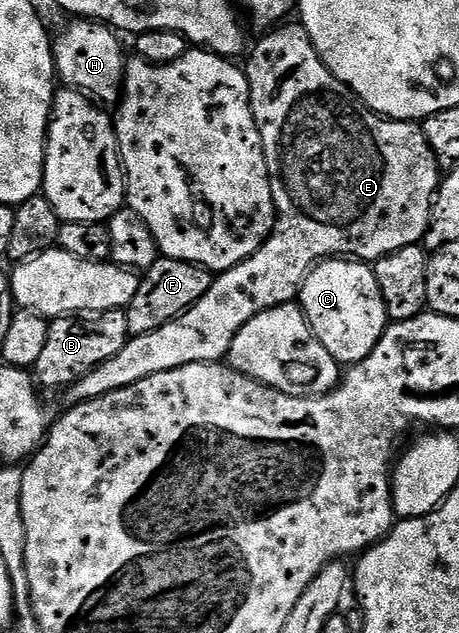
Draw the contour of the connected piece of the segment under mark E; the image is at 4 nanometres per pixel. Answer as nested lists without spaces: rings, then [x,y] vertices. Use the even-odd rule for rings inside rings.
[[[290,23],[267,31],[263,35],[267,36],[254,49],[249,49],[244,63],[255,113],[278,112],[274,124],[265,125],[264,128],[266,165],[275,214],[274,228],[269,238],[244,262],[226,272],[217,273],[204,298],[197,300],[187,312],[160,326],[155,332],[127,339],[125,346],[115,356],[108,358],[108,362],[91,368],[70,385],[68,395],[71,405],[95,400],[112,390],[132,386],[132,382],[140,382],[140,378],[148,378],[164,370],[225,361],[236,334],[240,334],[243,326],[261,312],[297,301],[298,292],[310,269],[323,260],[353,258],[373,262],[404,246],[425,241],[430,225],[430,210],[440,183],[440,160],[430,149],[421,127],[408,120],[391,120],[372,111],[357,92],[330,73],[301,23]]]

